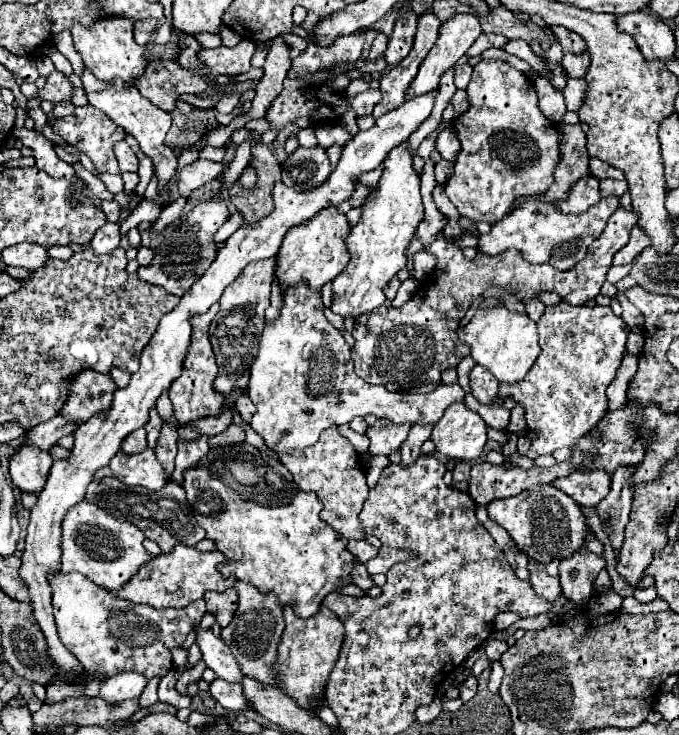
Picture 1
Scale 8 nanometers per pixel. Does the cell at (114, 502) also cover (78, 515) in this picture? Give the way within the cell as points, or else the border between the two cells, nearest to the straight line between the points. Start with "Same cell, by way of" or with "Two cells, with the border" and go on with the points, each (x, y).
Two cells, with the border (85, 499), (87, 502), (95, 503), (103, 510), (106, 510), (113, 518), (135, 524), (146, 537)

